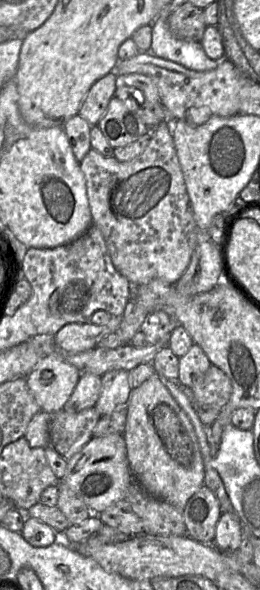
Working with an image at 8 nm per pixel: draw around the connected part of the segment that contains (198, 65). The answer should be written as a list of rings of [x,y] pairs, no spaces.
[[[157,17],[152,23],[150,52],[194,71],[213,70],[220,62],[210,59],[200,42],[175,38],[169,29],[168,17]]]

